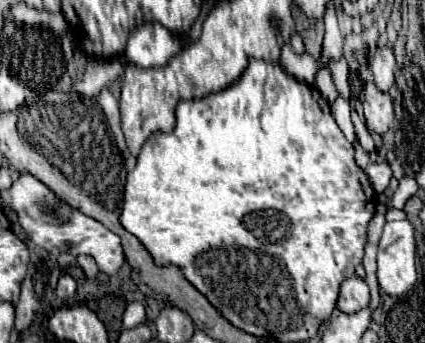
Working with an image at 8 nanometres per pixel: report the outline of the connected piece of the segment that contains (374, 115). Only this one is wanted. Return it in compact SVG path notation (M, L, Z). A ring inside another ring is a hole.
M375 84L365 86L363 96L363 110L367 116L367 128L377 134L385 134L395 124L395 112L393 112L393 100L387 92L379 92Z

